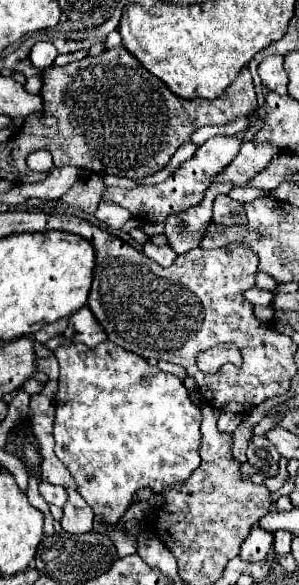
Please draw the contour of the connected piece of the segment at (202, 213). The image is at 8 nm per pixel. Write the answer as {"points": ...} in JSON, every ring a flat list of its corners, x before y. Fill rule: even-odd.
{"points":[[230,183,212,185,206,189,206,195,204,195,202,203,198,203,198,207,188,207,180,215,170,215,170,219,166,219,164,235,168,237,168,243,176,253,186,253,200,245,202,235,206,233,206,227,212,221,210,207,212,207,214,197,224,191,230,191,232,187,234,185,230,185]]}

